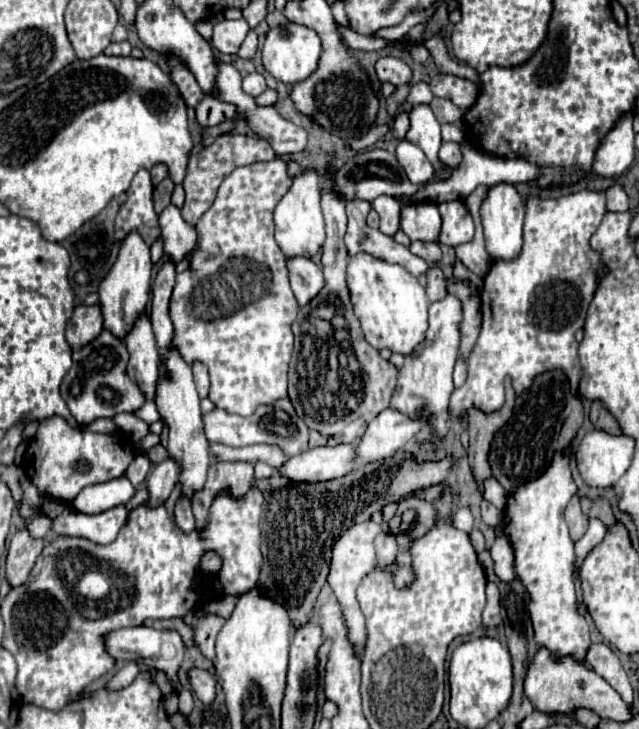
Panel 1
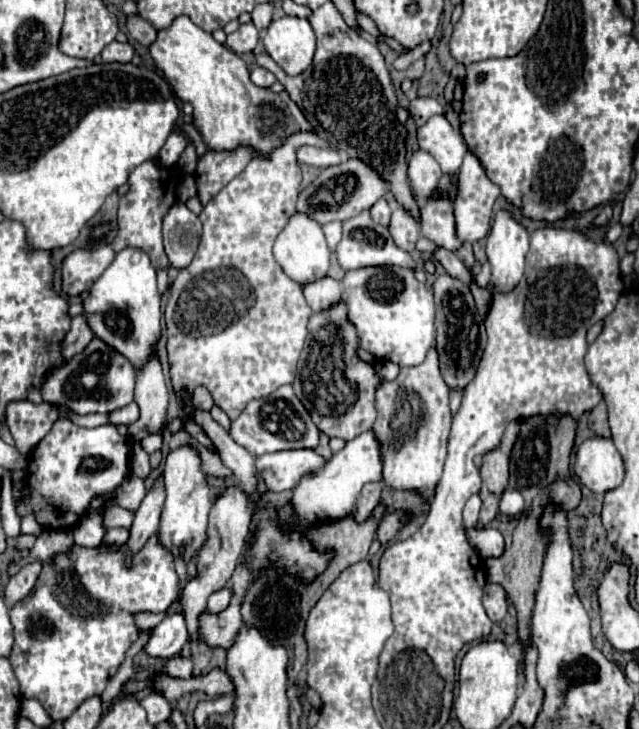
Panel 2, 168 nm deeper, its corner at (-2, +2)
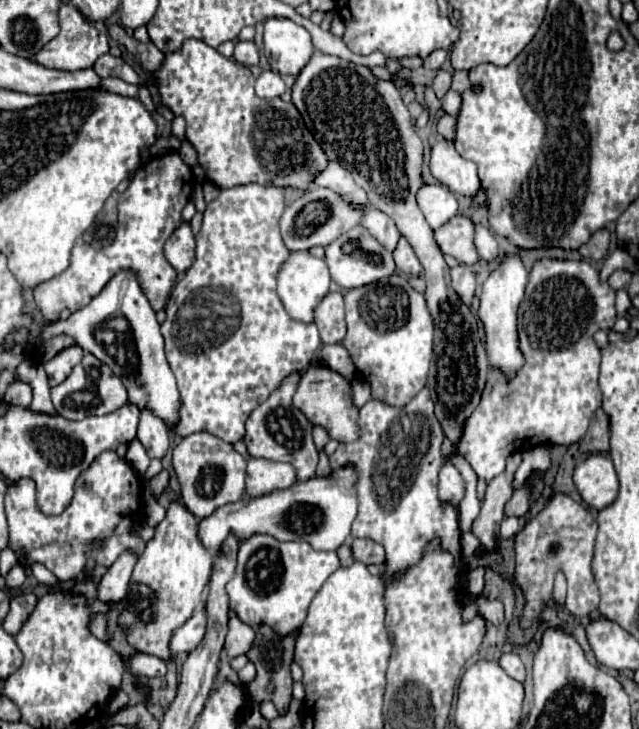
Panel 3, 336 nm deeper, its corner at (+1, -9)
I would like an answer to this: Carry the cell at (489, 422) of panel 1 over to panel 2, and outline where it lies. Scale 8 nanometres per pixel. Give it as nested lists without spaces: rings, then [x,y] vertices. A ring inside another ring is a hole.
[[[517,420],[509,422],[505,428],[505,436],[501,438],[501,444],[483,456],[483,464],[479,468],[483,480],[479,490],[479,496],[483,500],[479,516],[481,526],[491,522],[499,512],[499,498],[509,480],[509,454],[517,438],[517,432],[519,432],[519,422]]]

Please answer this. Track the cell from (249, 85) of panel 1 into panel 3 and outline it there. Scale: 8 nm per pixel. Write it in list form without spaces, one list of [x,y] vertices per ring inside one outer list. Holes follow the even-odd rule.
[[[264,71],[256,79],[256,95],[262,99],[274,99],[280,97],[286,91],[284,79],[276,71]]]

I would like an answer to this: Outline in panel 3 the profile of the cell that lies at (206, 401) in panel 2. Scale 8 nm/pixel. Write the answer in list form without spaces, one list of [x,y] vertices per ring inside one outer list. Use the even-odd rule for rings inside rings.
[[[194,433],[180,439],[174,449],[174,471],[180,481],[180,495],[184,507],[198,519],[212,515],[218,507],[238,501],[244,497],[244,477],[246,477],[246,459],[224,443],[222,439],[210,433]]]

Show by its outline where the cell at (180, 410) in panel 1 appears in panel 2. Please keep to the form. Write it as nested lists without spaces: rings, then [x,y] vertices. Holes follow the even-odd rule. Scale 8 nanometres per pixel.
[[[183,444],[169,452],[163,468],[165,478],[165,508],[161,512],[161,524],[159,524],[159,540],[161,544],[169,546],[173,554],[177,554],[177,548],[183,546],[185,554],[183,558],[189,560],[193,554],[199,552],[207,538],[207,516],[209,508],[213,504],[213,494],[207,482],[207,474],[201,470],[201,458],[199,452],[191,444]]]

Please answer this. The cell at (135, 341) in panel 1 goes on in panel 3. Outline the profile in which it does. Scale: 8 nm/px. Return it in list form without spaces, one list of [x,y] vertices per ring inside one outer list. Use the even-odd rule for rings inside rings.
[[[152,411],[140,413],[140,425],[138,425],[138,439],[144,445],[148,457],[162,459],[170,445],[170,433],[162,419],[158,419]]]

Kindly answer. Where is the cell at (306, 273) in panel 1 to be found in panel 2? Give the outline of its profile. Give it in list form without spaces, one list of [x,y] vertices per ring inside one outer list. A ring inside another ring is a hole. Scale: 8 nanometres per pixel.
[[[329,276],[303,284],[303,296],[305,296],[307,304],[313,308],[313,312],[319,312],[323,308],[337,304],[341,300],[341,292],[343,292],[341,282],[329,278]]]

